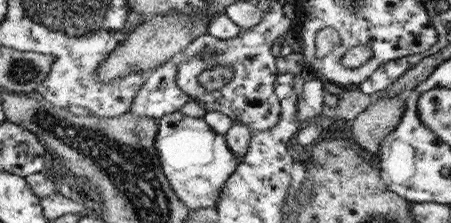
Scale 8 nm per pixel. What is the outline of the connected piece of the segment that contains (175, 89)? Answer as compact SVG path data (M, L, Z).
M174 59L168 61L166 64L153 69L151 73L146 75L146 82L139 88L139 92L136 94L132 104L133 107L130 111L132 115L158 120L166 114L180 111L187 102L192 101L189 94L180 90L179 86L176 84L176 69L173 61Z

